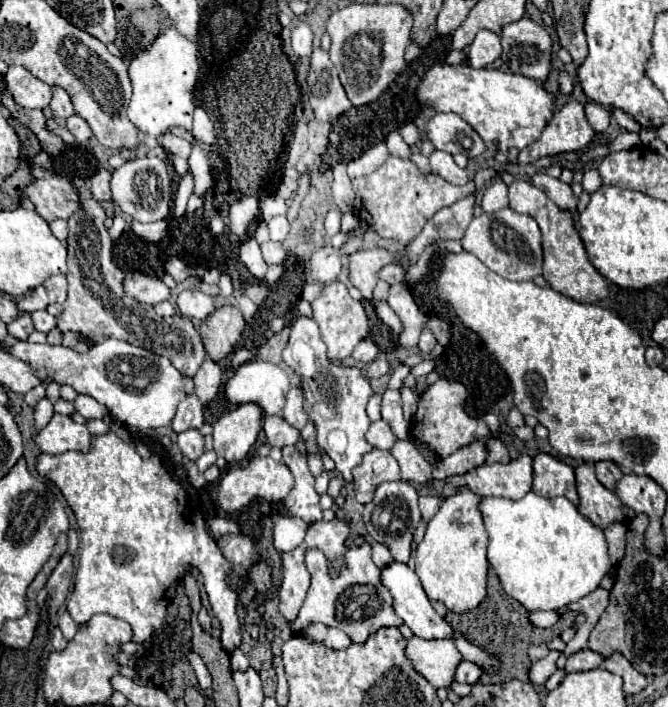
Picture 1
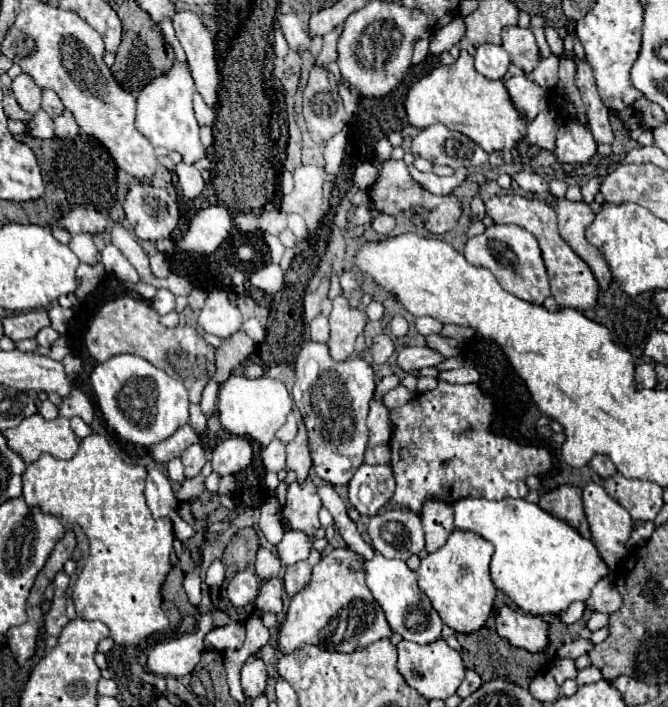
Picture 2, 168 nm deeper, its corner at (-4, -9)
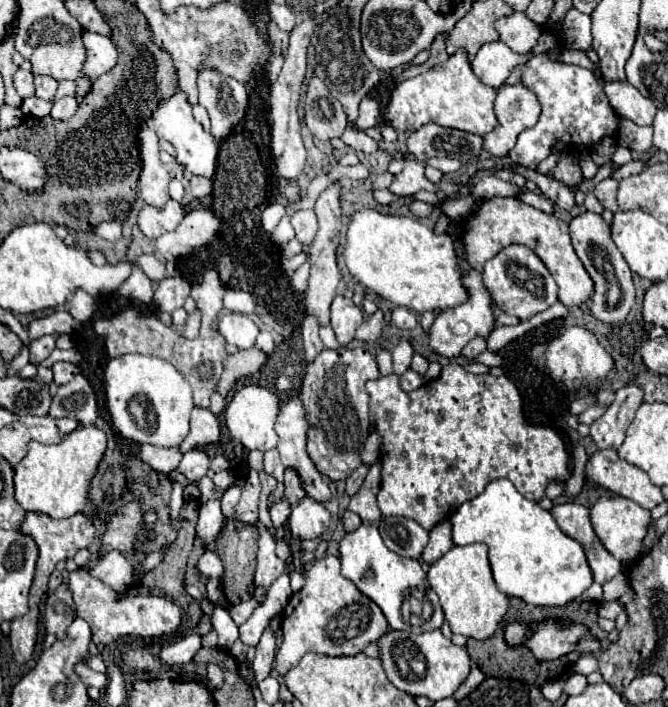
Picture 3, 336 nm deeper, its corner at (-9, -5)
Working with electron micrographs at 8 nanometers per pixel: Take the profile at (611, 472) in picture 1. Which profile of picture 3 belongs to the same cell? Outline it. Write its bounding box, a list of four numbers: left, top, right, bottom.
[591,385,641,449]

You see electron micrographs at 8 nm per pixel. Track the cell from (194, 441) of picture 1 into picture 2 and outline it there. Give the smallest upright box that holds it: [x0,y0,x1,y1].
[182,443,206,477]

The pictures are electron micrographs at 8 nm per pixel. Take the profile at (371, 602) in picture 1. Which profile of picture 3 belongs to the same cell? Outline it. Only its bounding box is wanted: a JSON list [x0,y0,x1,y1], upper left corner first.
[275,555,389,675]

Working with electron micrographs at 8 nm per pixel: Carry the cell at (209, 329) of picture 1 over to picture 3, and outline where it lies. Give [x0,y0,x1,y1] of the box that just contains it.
[217,349,267,397]

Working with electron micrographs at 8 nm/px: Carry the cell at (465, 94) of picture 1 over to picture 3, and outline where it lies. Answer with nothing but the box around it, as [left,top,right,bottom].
[385,49,497,135]

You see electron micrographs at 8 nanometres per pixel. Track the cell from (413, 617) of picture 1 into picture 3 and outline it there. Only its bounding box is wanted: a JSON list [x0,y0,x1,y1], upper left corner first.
[339,525,443,633]

